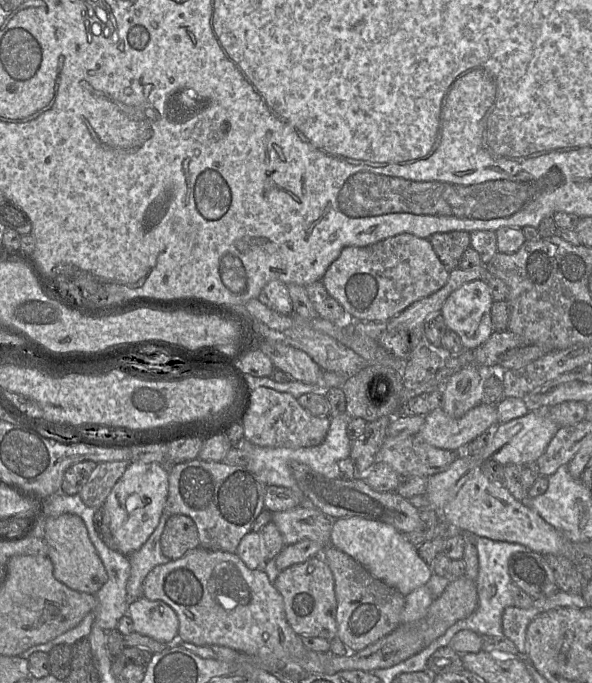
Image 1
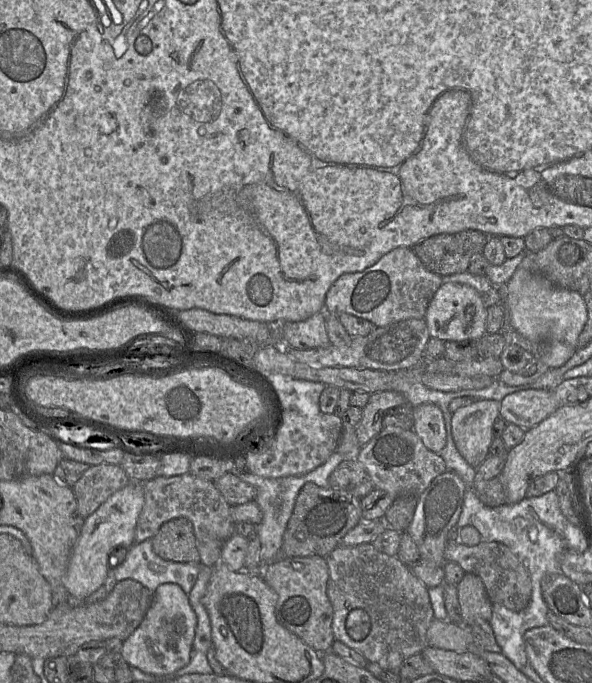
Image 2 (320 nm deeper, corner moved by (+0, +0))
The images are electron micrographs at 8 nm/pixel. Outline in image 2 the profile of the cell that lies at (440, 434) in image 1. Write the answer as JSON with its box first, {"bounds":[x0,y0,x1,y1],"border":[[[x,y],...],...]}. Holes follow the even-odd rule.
{"bounds":[500,389,560,429],"border":[[[527,389],[509,394],[500,403],[500,416],[508,423],[531,429],[554,413],[560,403],[553,390]]]}

